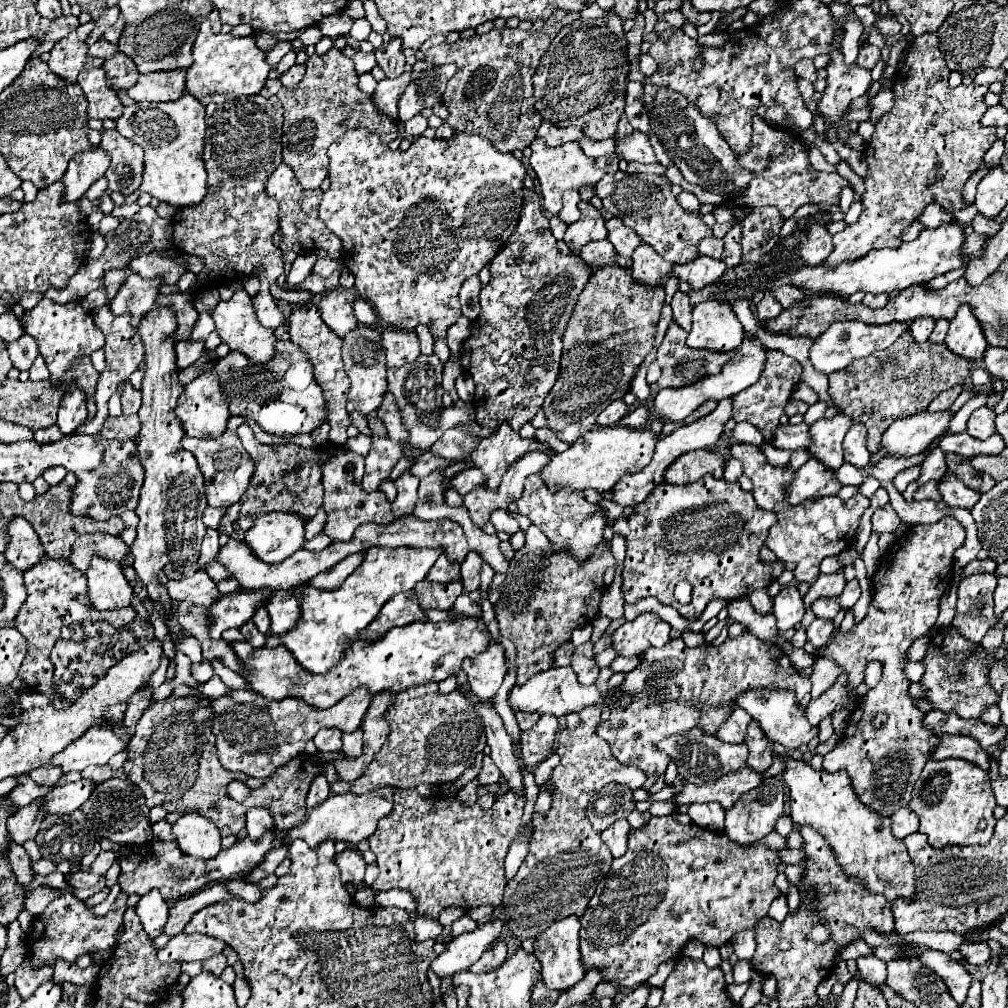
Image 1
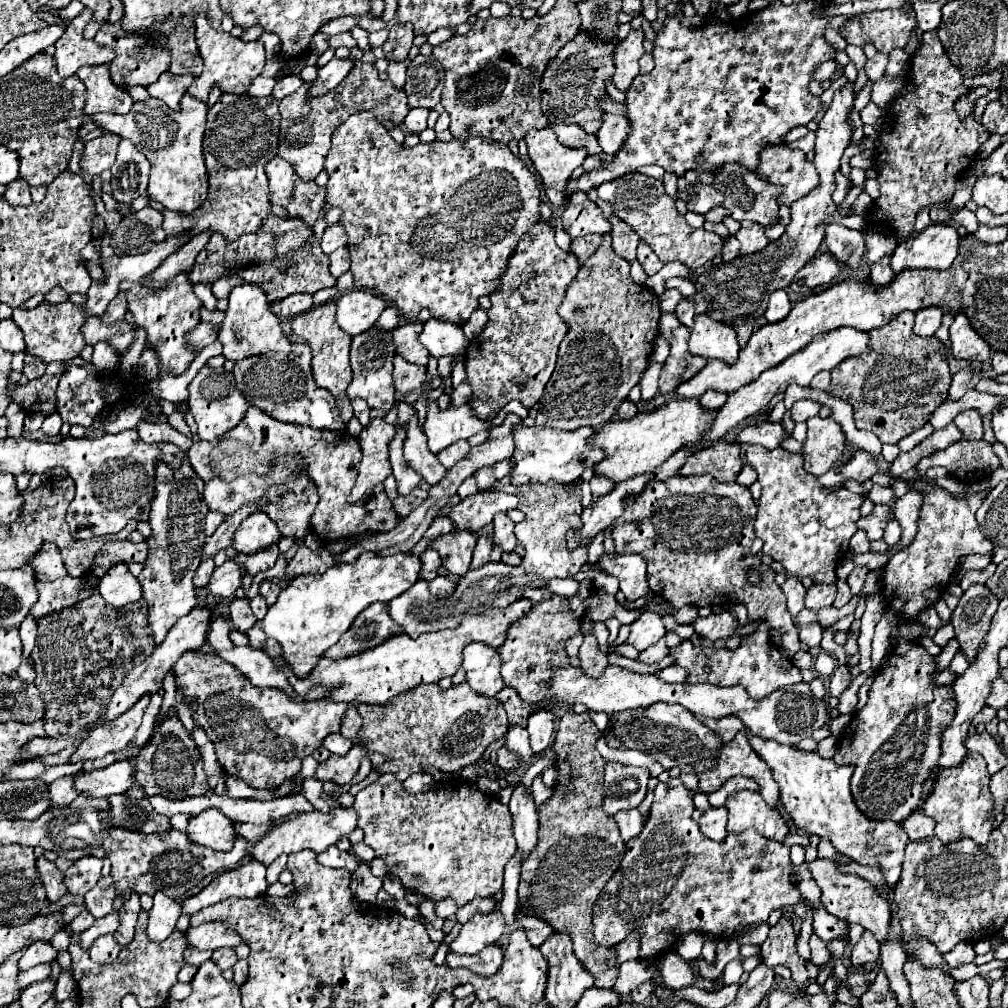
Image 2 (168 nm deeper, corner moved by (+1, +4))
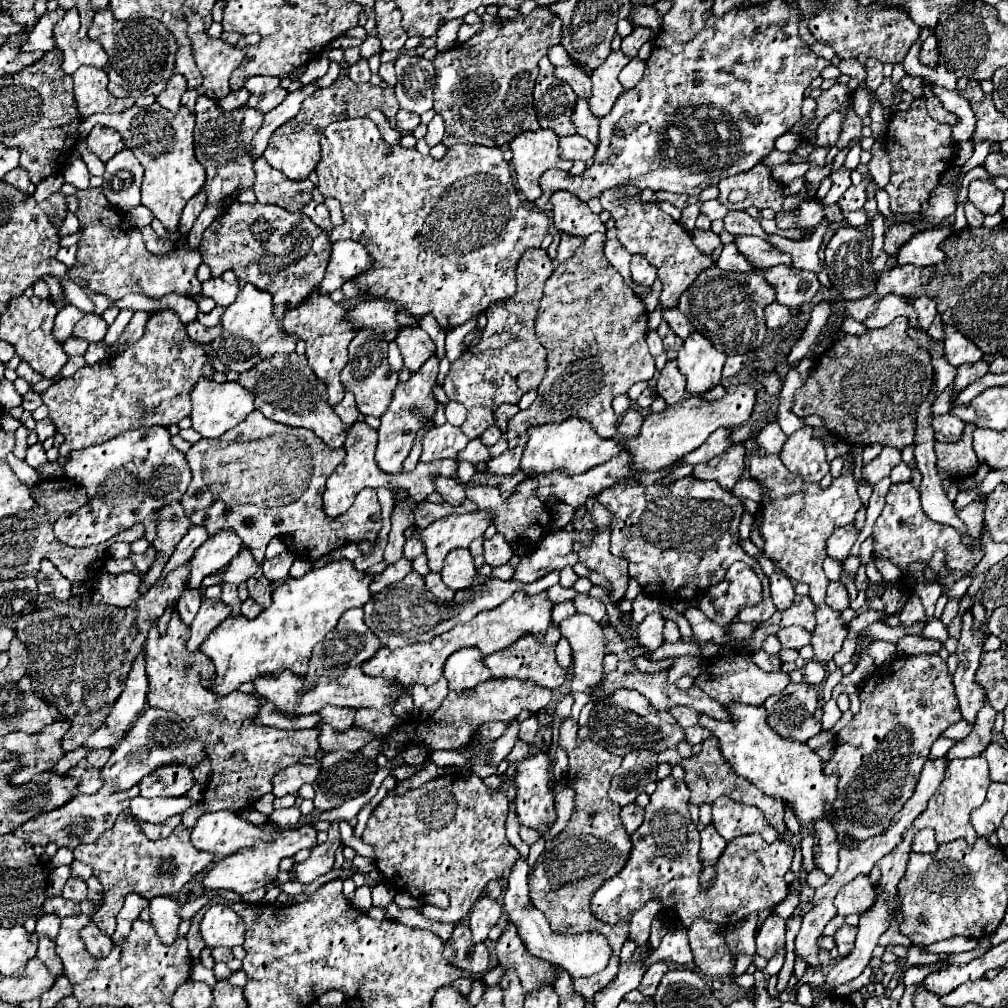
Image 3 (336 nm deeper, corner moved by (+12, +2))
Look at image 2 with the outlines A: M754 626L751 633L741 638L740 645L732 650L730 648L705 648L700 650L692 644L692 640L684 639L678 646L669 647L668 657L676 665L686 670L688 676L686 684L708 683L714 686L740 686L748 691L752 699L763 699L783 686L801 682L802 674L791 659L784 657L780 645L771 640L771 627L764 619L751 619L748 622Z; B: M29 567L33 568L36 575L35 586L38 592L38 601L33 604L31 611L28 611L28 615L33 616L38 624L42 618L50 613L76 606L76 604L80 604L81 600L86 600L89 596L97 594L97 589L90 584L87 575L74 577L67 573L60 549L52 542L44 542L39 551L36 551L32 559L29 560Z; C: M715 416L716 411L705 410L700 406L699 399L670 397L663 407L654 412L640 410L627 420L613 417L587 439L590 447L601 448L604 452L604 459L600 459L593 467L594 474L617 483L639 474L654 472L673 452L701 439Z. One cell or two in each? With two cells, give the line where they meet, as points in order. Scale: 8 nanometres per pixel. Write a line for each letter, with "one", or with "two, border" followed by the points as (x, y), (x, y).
A: one
B: two, border (66, 572), (63, 576), (53, 580), (36, 579)
C: one

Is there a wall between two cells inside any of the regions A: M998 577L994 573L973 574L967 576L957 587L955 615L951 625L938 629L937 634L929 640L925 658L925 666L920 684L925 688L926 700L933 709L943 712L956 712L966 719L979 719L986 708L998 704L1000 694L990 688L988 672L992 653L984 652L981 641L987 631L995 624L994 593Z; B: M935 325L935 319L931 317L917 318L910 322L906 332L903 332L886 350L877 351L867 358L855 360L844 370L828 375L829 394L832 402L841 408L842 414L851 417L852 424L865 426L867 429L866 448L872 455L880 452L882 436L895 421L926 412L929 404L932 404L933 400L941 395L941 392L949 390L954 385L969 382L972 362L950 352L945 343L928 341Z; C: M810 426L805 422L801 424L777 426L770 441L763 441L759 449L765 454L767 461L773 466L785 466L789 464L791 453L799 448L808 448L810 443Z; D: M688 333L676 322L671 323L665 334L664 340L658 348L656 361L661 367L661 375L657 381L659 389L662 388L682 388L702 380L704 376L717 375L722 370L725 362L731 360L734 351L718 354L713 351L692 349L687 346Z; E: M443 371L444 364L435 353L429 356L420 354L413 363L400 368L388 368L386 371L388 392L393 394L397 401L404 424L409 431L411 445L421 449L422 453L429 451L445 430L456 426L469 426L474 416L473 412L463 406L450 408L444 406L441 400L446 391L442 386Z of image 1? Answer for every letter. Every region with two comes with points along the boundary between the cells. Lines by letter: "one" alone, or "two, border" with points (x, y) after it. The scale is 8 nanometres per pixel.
A: two, border (951, 625), (970, 642), (980, 645)
B: two, border (908, 328), (908, 331), (916, 341), (927, 341)
C: two, border (767, 443), (779, 450), (791, 451)
D: one
E: one

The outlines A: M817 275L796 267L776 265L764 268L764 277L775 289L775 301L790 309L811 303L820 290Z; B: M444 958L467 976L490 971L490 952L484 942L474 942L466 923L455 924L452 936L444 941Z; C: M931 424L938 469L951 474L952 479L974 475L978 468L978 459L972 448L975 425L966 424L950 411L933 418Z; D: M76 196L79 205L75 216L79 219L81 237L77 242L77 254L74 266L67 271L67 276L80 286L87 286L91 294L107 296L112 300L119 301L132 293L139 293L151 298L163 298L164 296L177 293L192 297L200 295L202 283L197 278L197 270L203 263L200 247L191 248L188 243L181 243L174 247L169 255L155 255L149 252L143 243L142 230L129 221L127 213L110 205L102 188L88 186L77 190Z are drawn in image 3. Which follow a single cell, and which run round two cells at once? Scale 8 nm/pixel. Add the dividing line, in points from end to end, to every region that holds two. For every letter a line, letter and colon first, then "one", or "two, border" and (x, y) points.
A: one
B: one
C: two, border (966, 424), (955, 441), (936, 441)
D: one

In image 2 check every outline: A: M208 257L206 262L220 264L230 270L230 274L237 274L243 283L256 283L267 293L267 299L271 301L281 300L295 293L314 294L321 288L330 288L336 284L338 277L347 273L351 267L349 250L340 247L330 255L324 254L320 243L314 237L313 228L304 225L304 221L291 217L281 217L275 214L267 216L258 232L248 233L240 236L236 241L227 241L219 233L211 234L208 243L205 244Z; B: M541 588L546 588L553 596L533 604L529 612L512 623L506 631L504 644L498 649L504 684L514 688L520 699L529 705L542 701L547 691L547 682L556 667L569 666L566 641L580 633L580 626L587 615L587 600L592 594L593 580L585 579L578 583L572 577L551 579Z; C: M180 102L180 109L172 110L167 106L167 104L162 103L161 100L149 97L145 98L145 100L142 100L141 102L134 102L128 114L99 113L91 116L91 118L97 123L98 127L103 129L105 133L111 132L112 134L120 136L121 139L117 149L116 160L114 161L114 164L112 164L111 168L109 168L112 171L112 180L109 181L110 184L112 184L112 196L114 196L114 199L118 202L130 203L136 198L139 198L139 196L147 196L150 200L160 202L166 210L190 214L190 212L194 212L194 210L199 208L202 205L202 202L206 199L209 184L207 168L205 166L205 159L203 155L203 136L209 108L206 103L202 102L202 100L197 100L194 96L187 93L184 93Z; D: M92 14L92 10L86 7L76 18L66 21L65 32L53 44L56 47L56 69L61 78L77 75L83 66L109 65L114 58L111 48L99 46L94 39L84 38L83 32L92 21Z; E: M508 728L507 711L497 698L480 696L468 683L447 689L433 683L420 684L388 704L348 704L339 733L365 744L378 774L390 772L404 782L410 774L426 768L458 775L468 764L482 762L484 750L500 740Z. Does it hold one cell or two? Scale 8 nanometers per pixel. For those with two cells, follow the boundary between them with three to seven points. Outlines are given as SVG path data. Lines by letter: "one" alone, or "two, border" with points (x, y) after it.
A: two, border (329, 255), (328, 268), (336, 278)
B: two, border (579, 583), (577, 590), (571, 595), (553, 594)
C: two, border (121, 139), (129, 139), (150, 165), (146, 195)
D: one
E: two, border (357, 705), (356, 709), (362, 723), (354, 741)

